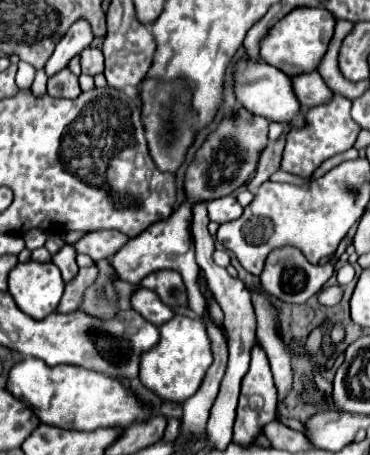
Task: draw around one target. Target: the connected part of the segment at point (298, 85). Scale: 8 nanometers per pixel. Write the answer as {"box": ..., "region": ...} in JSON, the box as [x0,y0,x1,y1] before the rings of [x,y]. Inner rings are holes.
{"box":[292,71,332,107],"region":[[[318,71],[302,73],[302,75],[292,77],[292,89],[294,89],[294,95],[298,97],[298,101],[302,105],[308,105],[308,107],[328,103],[328,99],[332,97],[332,91],[322,81]]]}

